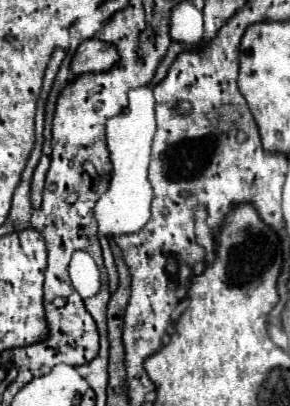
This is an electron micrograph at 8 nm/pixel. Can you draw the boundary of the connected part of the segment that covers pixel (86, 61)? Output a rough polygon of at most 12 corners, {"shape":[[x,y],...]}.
{"shape":[[83,40],[73,56],[75,74],[107,72],[119,52],[103,40]]}

